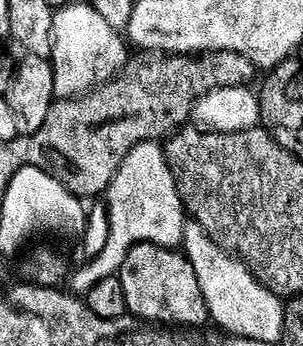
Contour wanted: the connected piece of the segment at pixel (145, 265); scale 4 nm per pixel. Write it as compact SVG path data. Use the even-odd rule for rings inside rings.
M134 245L127 255L120 274L123 283L123 295L127 295L129 313L138 322L148 323L153 327L181 327L177 325L209 325L211 318L203 291L199 291L199 279L195 276L195 267L185 258L184 252L177 249L164 249L158 245Z

